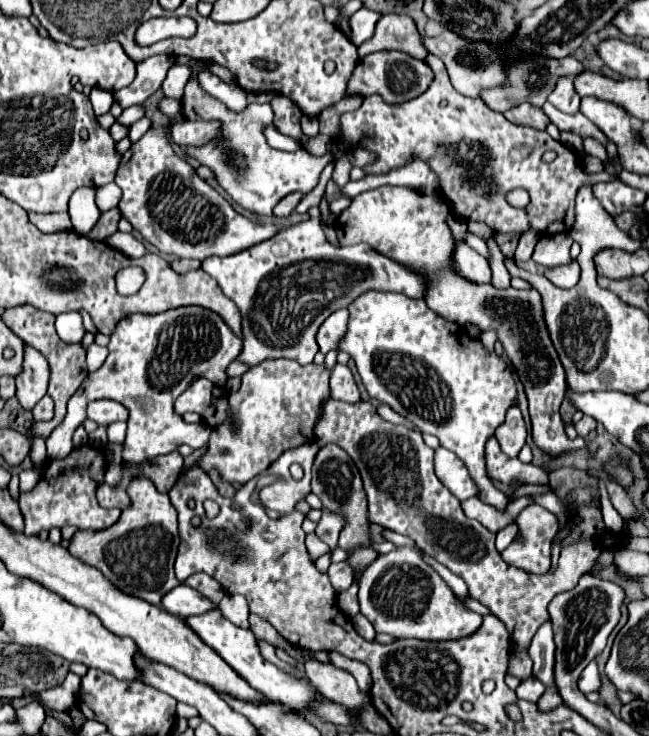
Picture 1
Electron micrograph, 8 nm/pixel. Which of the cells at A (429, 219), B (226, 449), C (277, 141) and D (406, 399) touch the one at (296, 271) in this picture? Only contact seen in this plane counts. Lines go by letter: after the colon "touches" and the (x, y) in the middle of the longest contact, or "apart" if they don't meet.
A: touches (393, 260)
B: touches (285, 358)
C: apart
D: touches (387, 291)

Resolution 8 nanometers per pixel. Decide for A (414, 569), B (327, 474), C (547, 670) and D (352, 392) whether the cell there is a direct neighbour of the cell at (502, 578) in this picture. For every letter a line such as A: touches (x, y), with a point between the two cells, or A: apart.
A: touches (418, 547)
B: touches (357, 470)
C: touches (529, 645)
D: touches (344, 400)

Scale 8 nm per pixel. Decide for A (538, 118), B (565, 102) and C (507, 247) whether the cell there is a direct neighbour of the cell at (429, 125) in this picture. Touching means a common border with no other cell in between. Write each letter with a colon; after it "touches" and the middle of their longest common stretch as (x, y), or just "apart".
A: touches (522, 124)
B: apart
C: touches (508, 232)

